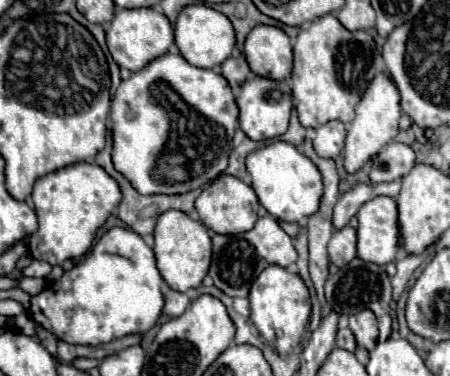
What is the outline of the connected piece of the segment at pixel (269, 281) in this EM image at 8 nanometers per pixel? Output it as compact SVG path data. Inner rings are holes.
M268 266L252 284L250 294L250 320L260 336L278 352L294 352L304 336L310 318L310 296L302 278L286 272L280 266Z

